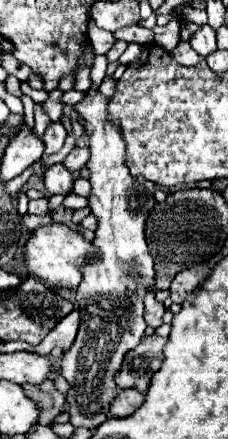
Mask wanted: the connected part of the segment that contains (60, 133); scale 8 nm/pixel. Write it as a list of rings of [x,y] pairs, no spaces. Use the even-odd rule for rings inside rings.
[[[52,122],[52,124],[46,128],[46,134],[44,134],[44,138],[42,138],[42,142],[44,142],[44,146],[46,146],[44,158],[56,154],[56,152],[64,146],[64,140],[66,140],[66,128],[62,126],[62,122]]]

